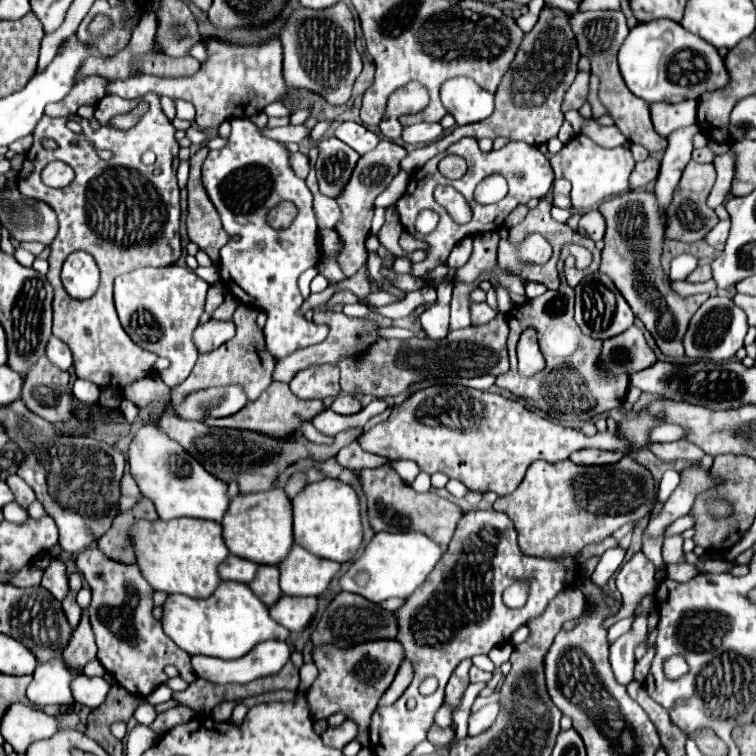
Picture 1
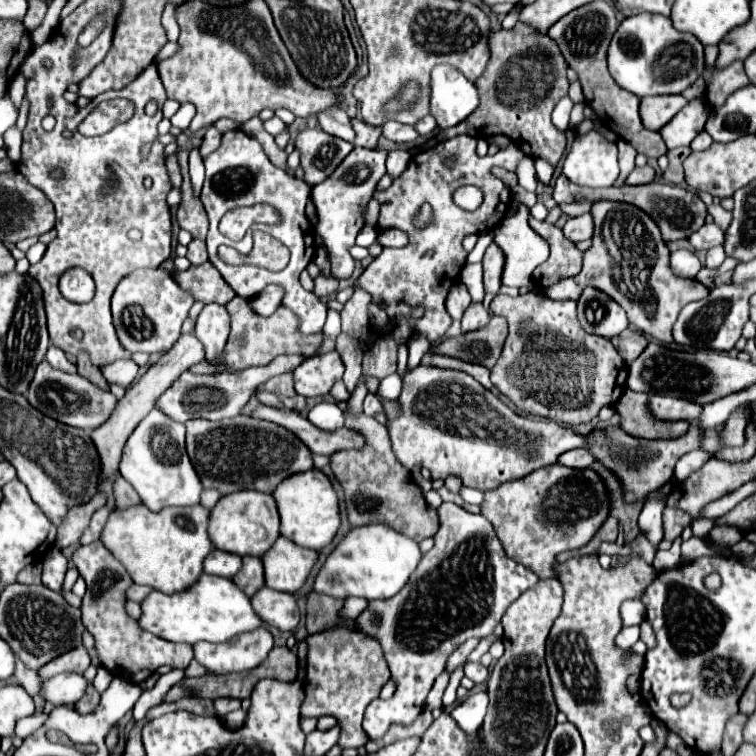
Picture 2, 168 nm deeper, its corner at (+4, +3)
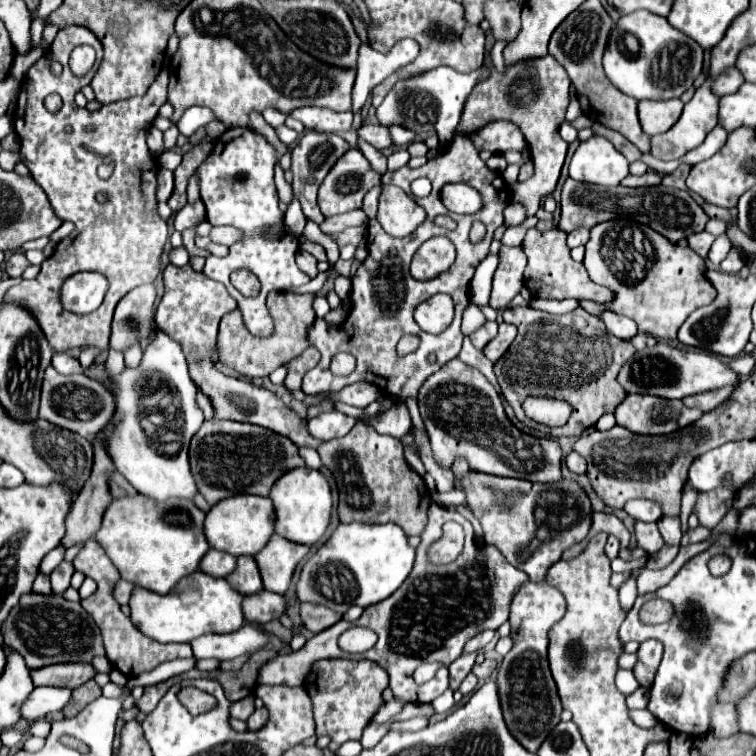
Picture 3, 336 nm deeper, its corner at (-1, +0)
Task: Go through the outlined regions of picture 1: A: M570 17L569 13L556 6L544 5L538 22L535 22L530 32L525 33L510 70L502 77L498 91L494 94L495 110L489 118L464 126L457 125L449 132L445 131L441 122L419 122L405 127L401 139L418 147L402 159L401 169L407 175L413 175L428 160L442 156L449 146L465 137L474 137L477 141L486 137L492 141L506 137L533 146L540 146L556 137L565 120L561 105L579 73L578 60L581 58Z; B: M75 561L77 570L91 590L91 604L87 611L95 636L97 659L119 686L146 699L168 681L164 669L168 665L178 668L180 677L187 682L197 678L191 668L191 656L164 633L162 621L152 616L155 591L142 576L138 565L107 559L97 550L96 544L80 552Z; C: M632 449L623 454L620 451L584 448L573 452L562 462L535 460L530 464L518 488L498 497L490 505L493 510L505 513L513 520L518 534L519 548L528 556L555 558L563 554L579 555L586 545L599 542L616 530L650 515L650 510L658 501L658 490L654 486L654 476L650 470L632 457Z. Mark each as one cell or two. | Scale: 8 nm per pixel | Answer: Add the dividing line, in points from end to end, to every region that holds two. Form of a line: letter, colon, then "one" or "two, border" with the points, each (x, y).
A: two, border (446, 132), (434, 141), (418, 146)
B: one
C: two, border (624, 454), (618, 461), (609, 464), (586, 465), (578, 464), (568, 459)

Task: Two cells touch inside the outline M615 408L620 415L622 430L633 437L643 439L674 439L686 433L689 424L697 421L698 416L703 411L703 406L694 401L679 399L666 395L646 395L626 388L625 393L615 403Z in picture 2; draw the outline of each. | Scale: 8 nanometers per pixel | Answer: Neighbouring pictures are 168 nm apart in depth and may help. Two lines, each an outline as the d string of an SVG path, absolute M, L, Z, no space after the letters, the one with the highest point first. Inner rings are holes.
M626 388L615 403L622 430L643 439L674 439L686 433L688 420L661 420L650 412L649 395Z
M666 395L649 396L650 412L661 420L688 420L689 423L697 421L703 411L703 406L694 401L679 399Z

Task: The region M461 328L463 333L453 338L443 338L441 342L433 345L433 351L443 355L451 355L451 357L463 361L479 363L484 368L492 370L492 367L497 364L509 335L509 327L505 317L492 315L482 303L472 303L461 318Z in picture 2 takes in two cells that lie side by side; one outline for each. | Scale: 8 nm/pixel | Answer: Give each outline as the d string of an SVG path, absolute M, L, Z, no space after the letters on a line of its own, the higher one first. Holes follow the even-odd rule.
M472 303L461 318L461 330L470 333L483 329L490 322L491 316L491 312L482 303Z
M493 314L483 329L461 333L453 338L445 337L433 345L433 351L463 361L479 363L484 368L492 370L497 364L508 335L509 327L505 317Z

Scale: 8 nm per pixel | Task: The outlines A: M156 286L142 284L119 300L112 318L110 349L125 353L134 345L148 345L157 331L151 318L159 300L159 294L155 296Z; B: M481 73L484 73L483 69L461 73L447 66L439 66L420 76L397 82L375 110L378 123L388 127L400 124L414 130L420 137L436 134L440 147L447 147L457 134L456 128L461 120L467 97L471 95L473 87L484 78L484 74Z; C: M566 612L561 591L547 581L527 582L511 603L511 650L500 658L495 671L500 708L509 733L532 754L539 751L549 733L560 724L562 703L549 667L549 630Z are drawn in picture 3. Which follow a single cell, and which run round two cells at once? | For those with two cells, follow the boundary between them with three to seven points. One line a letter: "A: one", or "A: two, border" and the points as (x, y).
A: one
B: one
C: one

